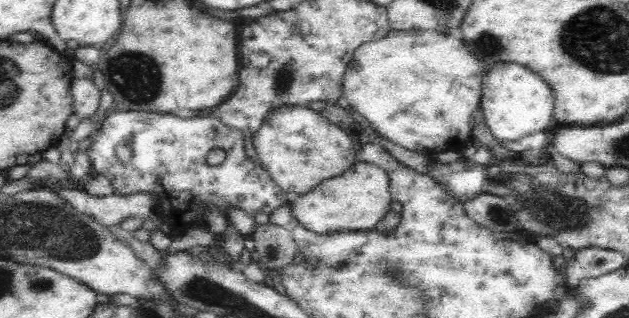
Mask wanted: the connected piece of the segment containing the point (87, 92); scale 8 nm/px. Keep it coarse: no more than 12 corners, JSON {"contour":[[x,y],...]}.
{"contour":[[72,78],[73,114],[92,120],[100,90],[92,79]]}

